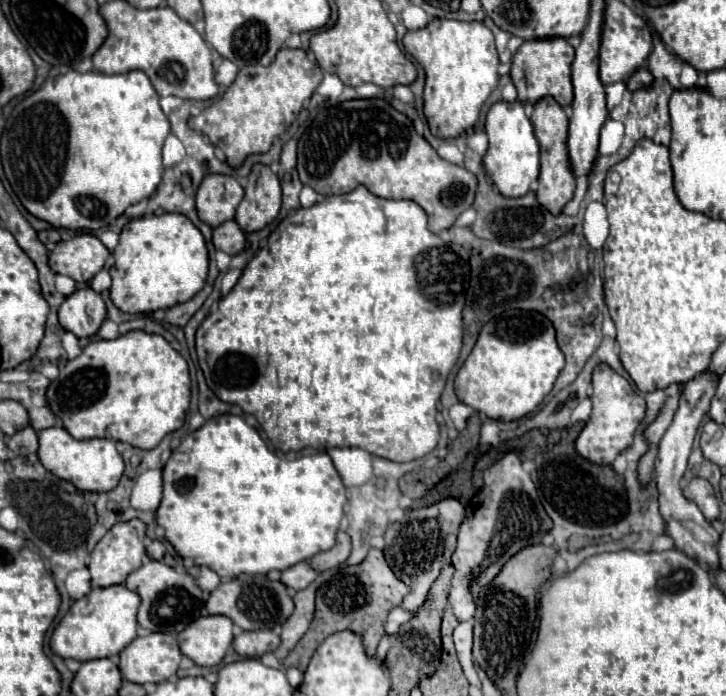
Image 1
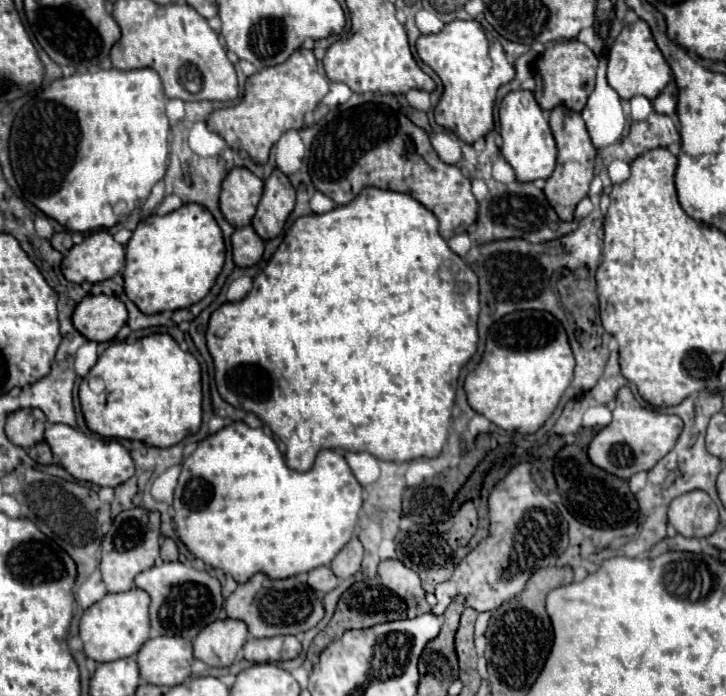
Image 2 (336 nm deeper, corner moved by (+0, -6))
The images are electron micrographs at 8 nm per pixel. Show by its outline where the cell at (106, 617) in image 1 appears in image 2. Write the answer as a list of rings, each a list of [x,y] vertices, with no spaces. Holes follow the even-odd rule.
[[[130,589],[124,593],[108,593],[102,601],[88,607],[80,619],[80,631],[78,631],[84,643],[86,657],[94,659],[96,663],[106,663],[136,655],[142,643],[150,637],[148,605],[150,597],[146,591]]]

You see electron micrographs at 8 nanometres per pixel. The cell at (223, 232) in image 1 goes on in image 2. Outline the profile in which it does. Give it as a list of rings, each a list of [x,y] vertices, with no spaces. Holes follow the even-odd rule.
[[[252,225],[236,229],[230,241],[232,241],[232,259],[236,267],[252,267],[260,261],[264,253],[264,241],[256,235]],[[258,241],[260,241],[260,255],[258,255]]]

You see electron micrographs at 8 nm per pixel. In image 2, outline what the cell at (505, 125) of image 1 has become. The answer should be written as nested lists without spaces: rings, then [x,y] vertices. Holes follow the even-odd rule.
[[[532,91],[508,93],[498,107],[498,117],[500,117],[500,135],[502,135],[500,153],[514,169],[516,181],[528,183],[536,179],[548,179],[556,167],[556,143],[548,127],[548,121],[544,119]]]

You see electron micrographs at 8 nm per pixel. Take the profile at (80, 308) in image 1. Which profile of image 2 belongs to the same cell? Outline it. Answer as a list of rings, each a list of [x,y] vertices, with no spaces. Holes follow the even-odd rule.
[[[86,295],[72,315],[74,327],[90,341],[104,343],[114,339],[114,335],[126,323],[128,313],[120,299],[108,295]]]

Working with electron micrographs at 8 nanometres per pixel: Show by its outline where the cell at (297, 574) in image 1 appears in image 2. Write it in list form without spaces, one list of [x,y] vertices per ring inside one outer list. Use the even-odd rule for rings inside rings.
[[[316,567],[316,569],[312,569],[308,573],[308,585],[314,591],[328,593],[328,591],[332,591],[338,585],[338,577],[330,571],[330,567]]]

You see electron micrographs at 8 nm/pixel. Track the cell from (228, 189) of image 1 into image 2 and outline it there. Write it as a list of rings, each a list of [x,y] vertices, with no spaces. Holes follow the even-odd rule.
[[[234,167],[226,175],[220,191],[220,211],[232,227],[250,225],[262,197],[262,187],[264,183],[244,167]]]

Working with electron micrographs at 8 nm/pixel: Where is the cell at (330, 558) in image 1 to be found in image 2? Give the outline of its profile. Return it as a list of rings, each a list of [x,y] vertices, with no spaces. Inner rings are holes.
[[[352,537],[352,539],[342,547],[342,551],[334,557],[334,561],[330,563],[332,573],[334,573],[338,579],[348,579],[348,577],[352,577],[352,575],[360,569],[362,553],[364,553],[362,543],[358,541],[358,537]]]

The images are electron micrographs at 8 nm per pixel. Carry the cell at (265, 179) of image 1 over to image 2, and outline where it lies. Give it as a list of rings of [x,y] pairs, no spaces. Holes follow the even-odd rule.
[[[274,169],[272,175],[264,181],[264,195],[262,195],[256,215],[252,219],[254,231],[264,241],[276,237],[282,231],[282,227],[294,207],[294,199],[296,199],[296,193],[294,193],[292,183],[288,181],[288,177],[282,171]]]

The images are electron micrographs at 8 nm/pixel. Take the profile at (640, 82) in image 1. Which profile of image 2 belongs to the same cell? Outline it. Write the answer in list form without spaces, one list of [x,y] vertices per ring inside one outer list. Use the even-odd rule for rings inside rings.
[[[670,81],[670,83],[662,89],[662,93],[660,93],[656,99],[652,99],[654,111],[660,111],[660,113],[664,113],[664,115],[674,115],[674,113],[676,113],[676,95],[678,95],[676,83]]]

